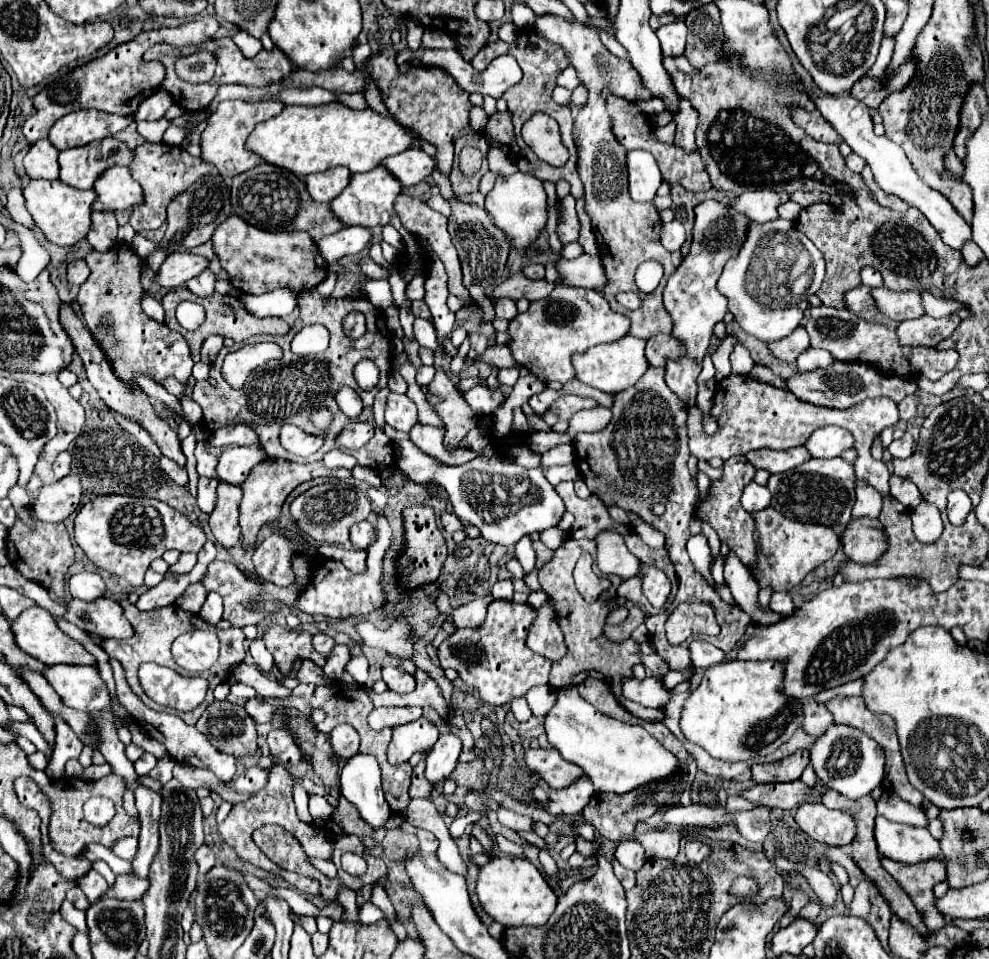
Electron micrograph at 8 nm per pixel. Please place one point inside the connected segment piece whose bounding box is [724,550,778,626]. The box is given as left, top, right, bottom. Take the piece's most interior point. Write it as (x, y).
(744, 589)

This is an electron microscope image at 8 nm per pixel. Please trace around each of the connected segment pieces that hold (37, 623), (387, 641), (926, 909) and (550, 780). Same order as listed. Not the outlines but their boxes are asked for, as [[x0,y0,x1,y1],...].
[[12,606,98,666],[356,612,413,658],[882,858,946,930],[524,748,584,790]]

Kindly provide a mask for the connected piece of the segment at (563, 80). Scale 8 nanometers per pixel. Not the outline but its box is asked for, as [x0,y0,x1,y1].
[556,66,580,90]

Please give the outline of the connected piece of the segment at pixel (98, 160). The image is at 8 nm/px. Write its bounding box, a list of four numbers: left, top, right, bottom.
[58,136,134,190]

